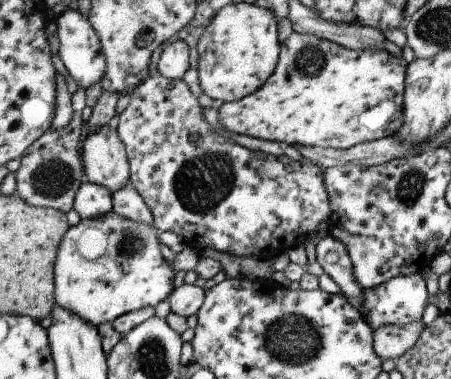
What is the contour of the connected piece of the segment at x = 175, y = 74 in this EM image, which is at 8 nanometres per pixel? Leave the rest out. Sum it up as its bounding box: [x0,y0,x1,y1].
[158,40,190,80]

